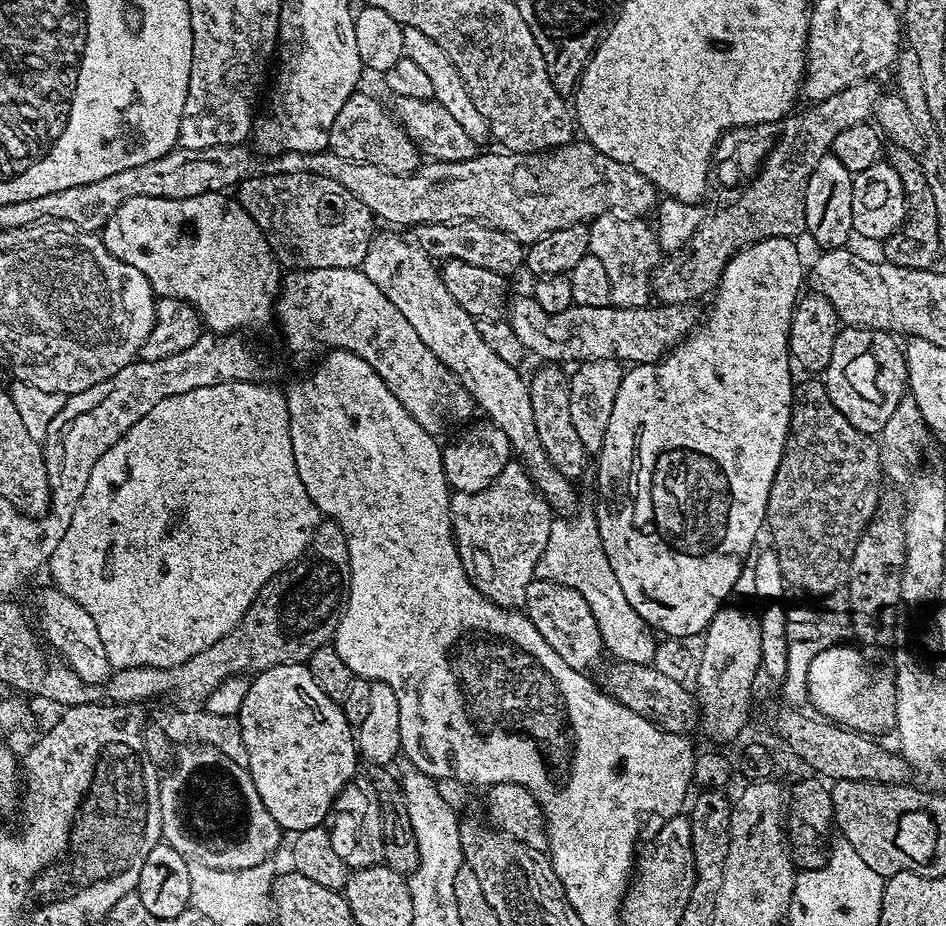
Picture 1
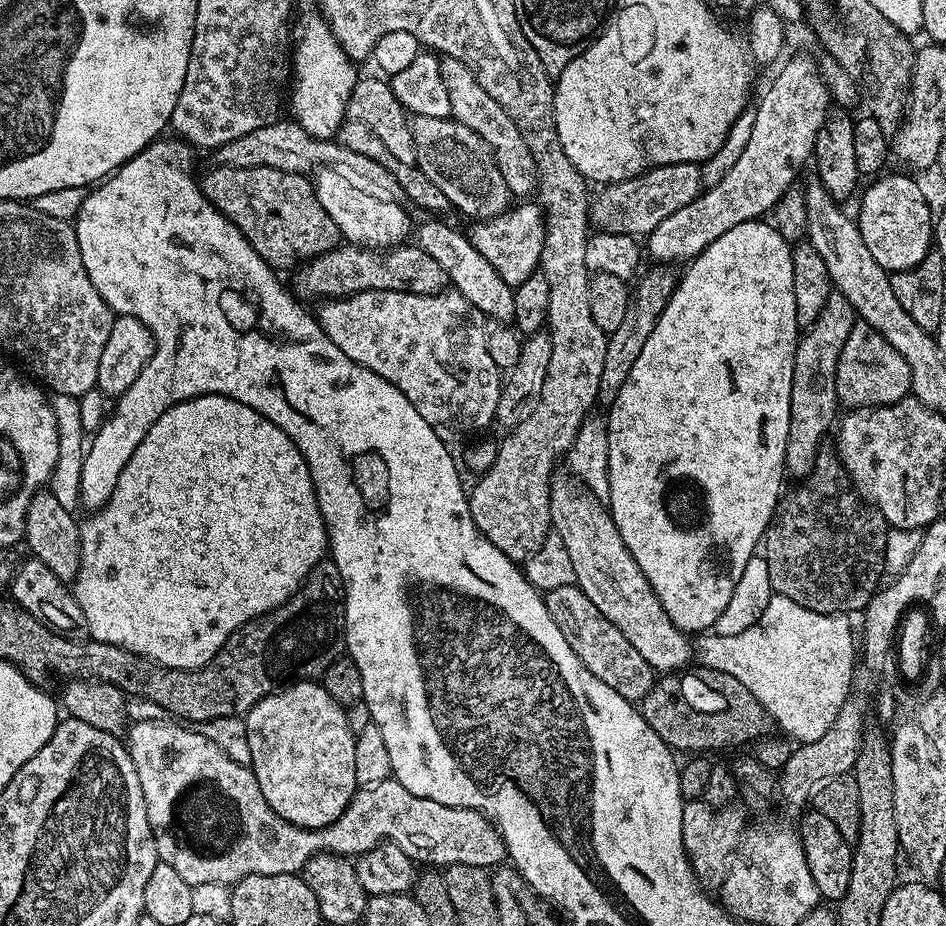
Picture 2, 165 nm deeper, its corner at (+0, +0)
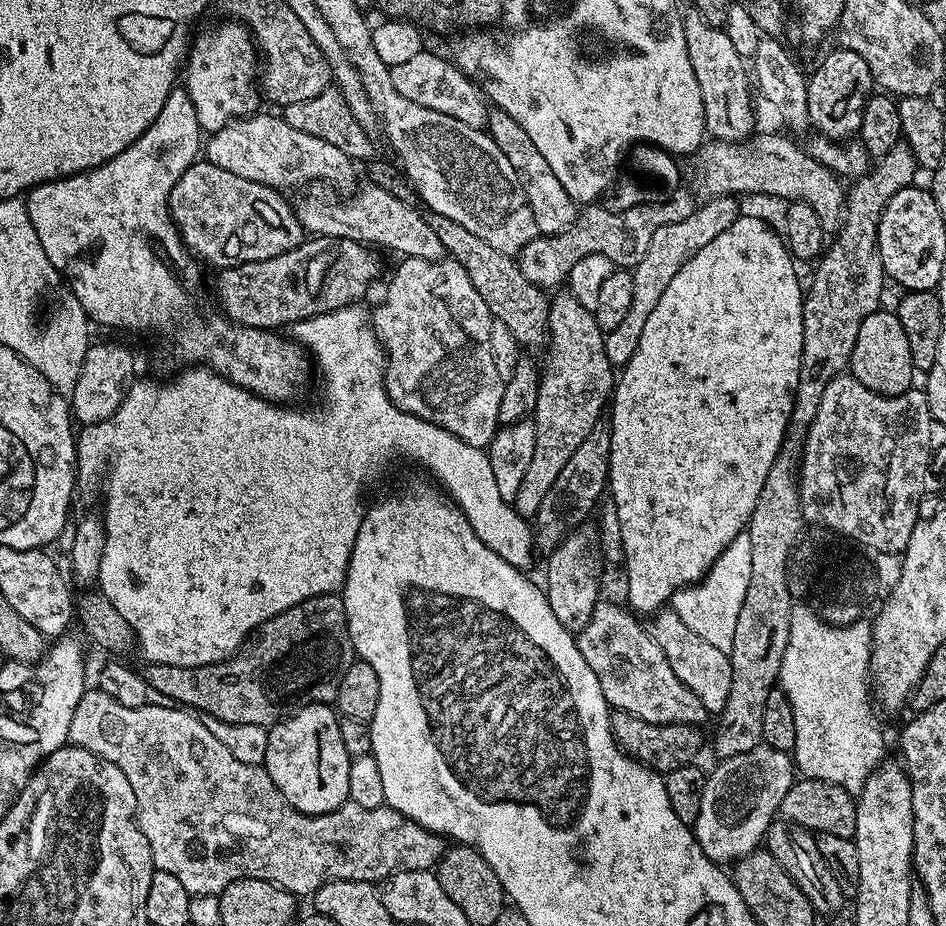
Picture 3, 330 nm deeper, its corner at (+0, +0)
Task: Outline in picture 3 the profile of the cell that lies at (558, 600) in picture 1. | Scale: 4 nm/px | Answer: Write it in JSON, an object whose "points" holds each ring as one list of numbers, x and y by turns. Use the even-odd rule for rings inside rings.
{"points":[[597,603,584,627,579,629,576,644,582,650,582,658,586,658,586,666,594,670,609,709,628,711,648,723,703,725,703,720,710,716,706,706,702,706,698,694,670,670,662,646,654,642,647,627,639,624,627,607,604,603]]}

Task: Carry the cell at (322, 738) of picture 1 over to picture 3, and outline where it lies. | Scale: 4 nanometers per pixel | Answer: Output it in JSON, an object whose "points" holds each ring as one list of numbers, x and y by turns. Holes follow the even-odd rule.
{"points":[[307,704,305,708,298,708,291,716,285,716,268,728,268,741,266,742,266,758,262,767,270,774,274,786,302,814,321,816,327,812,338,810,349,803,350,768,353,757,349,756,346,746,342,746,340,733,340,716,335,707,326,704]]}

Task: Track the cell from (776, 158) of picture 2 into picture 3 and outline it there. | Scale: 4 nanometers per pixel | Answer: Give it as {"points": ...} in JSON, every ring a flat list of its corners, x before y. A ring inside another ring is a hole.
{"points":[[713,196,711,200,703,201,690,214,690,218,682,218,682,222,670,222,658,230,650,238,646,245,646,254,638,261,635,268,631,269,634,278,634,298,630,310,626,313,626,319,618,326,618,330,610,330,604,338,606,358,613,366,623,366,634,358,634,350,638,350,638,338,642,338,642,330,646,327,646,321,650,319,650,313,654,306,658,306,658,298,662,298,666,286,674,279,674,274,682,270,682,266,702,246,714,242,722,230,726,230,736,221,738,209,732,196]]}

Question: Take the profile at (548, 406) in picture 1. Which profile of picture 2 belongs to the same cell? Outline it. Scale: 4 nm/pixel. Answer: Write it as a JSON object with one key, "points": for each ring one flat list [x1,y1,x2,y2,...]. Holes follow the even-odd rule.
{"points":[[560,470,552,477,550,514,552,528,562,538,566,554,570,554,575,585,602,610,602,618,622,630,626,642,646,658,653,673,679,673,687,669,694,660,693,641,676,625,679,623,664,609,664,604,658,602,658,594,654,594,646,574,642,574,638,562,634,562,626,542,622,542,611,511,571,472]]}

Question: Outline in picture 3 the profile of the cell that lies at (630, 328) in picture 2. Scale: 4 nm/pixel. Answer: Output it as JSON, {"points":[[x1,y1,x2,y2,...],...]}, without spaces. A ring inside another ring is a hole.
{"points":[[602,418,586,434,582,446,570,454,570,462,562,466,562,474,554,478,554,486,546,490,546,498,542,498,542,506,538,506,534,517,534,544,541,553,553,552,564,541,568,533,574,528,581,527,584,520,592,511,597,511,601,503,600,495,605,495,608,488,608,455,610,454,610,438,612,437,612,425,607,419]]}

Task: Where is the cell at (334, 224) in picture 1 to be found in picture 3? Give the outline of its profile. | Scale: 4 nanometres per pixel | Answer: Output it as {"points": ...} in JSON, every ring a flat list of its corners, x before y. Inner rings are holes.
{"points":[[200,158,180,173,178,182,174,182,174,190,170,190,168,199,168,215,176,223,189,253,205,265,213,264,216,270,223,270,233,264,274,258,304,243,306,233,296,217,295,207,280,196,283,195,277,189,250,182,250,178,242,178,238,174,230,174,230,170,222,170,222,166,214,166,207,158]]}

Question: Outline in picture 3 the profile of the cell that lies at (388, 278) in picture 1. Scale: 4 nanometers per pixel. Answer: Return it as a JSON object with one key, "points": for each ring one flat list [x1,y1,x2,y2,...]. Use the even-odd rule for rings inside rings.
{"points":[[253,114,242,120,232,120,226,127,211,133,206,140,206,158,230,174,250,178,250,182,265,184,277,190,296,188,299,184,308,184,311,180,329,180,340,184,352,176,353,161,349,160,338,146,314,138,302,130,294,130,283,115,260,116]]}

